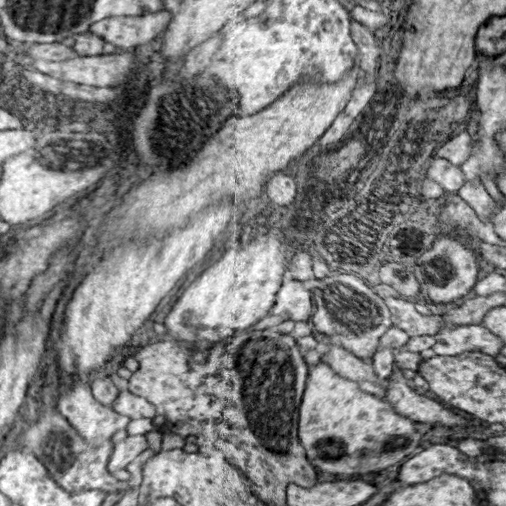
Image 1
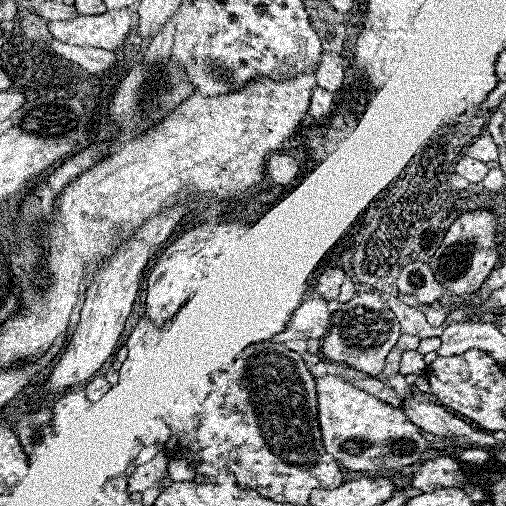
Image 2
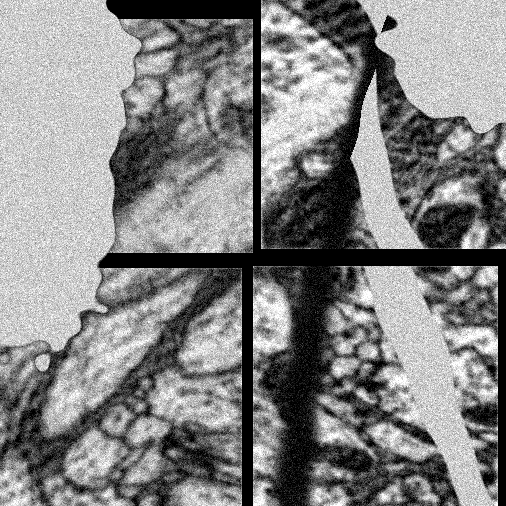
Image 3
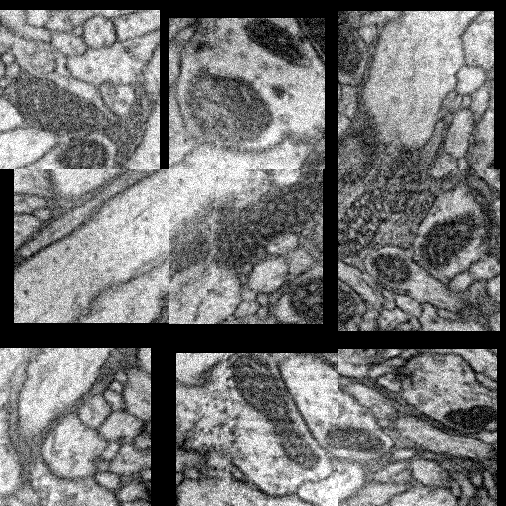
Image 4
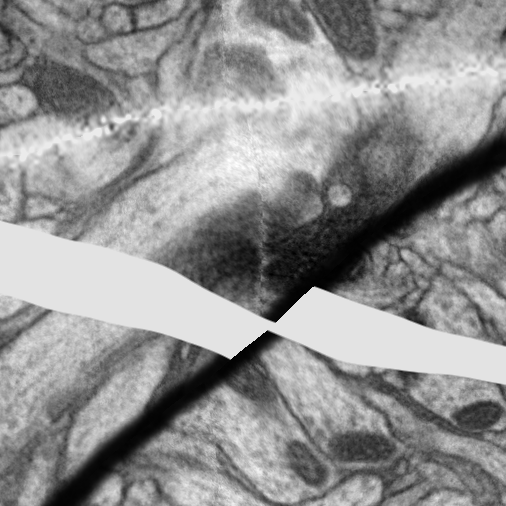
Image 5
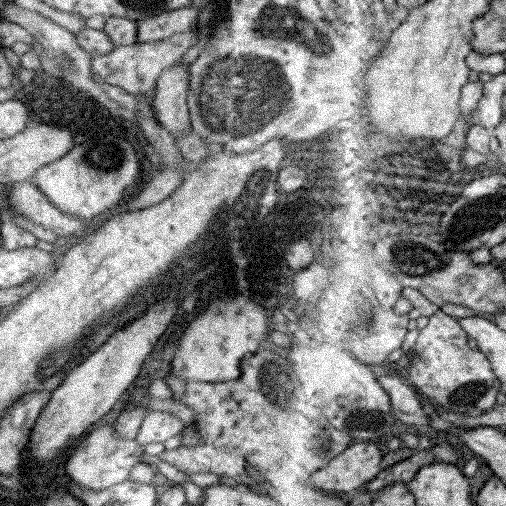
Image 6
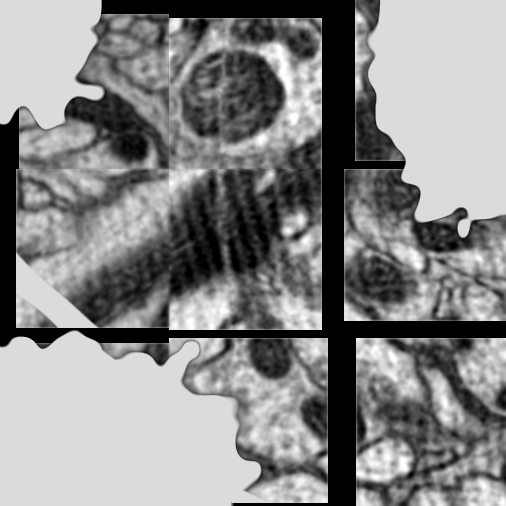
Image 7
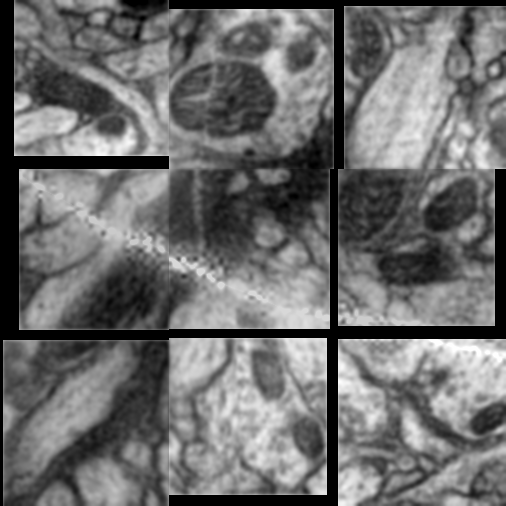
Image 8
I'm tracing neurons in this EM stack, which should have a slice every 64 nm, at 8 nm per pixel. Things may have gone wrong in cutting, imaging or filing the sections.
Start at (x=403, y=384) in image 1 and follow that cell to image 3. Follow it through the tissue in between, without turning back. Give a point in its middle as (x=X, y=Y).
(x=406, y=445)

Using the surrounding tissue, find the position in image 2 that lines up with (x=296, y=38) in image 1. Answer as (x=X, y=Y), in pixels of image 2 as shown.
(x=251, y=20)

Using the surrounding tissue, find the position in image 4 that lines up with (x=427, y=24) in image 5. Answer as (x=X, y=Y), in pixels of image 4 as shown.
(x=397, y=33)

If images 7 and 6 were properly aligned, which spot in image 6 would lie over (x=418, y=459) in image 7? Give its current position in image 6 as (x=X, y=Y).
(x=383, y=459)

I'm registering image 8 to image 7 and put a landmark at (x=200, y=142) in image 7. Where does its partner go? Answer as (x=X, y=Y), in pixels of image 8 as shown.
(x=186, y=135)

